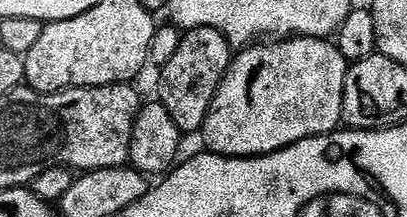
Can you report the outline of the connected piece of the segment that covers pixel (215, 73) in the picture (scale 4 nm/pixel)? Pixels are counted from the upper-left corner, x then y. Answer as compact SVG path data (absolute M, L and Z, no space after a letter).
M189 29L183 36L180 46L160 65L155 96L176 116L180 126L200 127L210 115L216 93L228 73L230 54L222 35L213 29Z

